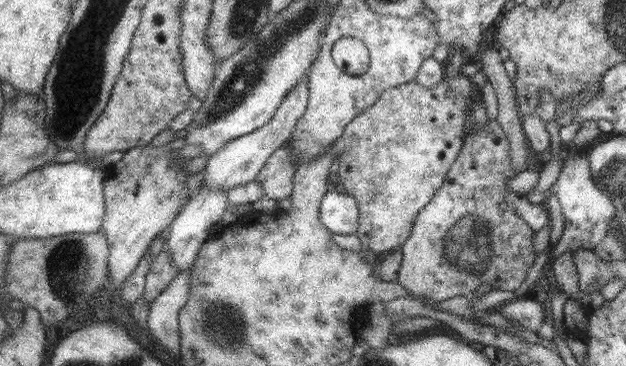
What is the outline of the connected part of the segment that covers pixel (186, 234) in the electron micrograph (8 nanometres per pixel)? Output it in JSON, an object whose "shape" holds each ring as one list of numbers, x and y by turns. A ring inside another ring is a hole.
{"shape":[[205,187,185,205,185,208,179,213,176,220,173,221,173,224,169,226,170,232,167,247,170,248,169,254,171,254,171,257,169,258,173,259,173,266,177,268,177,276,194,268,203,244,209,238,209,230,219,220,224,225,233,225,234,222,240,220,240,216,235,213,235,208,232,208,228,191]]}

